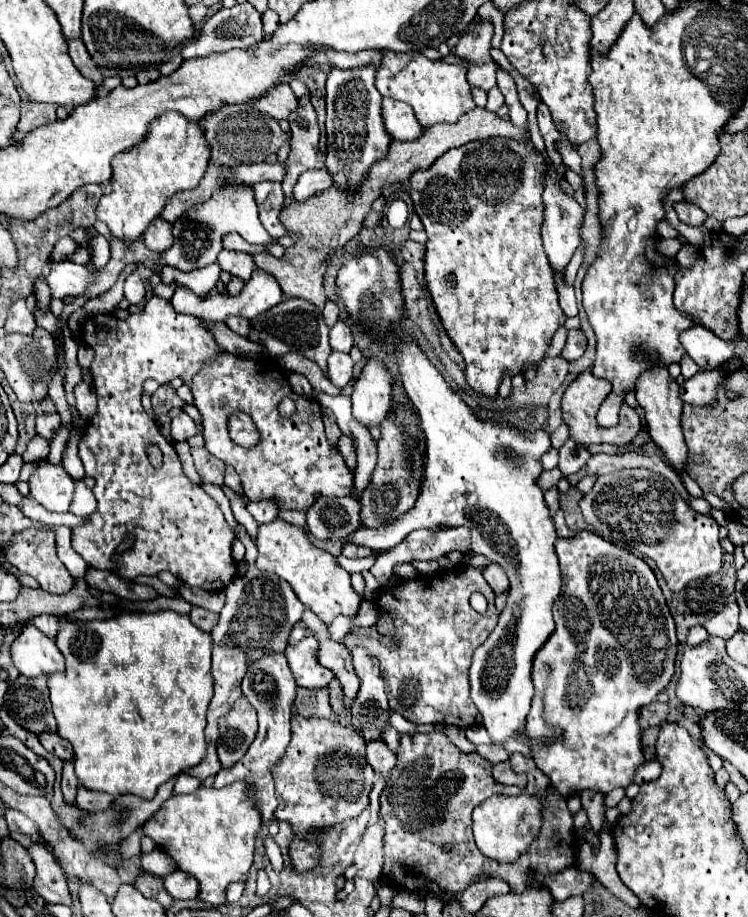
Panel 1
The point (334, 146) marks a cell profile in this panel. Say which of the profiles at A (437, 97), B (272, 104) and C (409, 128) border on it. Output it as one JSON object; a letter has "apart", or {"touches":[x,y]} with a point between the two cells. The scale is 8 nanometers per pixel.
{"A":{"touches":[375,85]},"B":"apart","C":{"touches":[383,120]}}

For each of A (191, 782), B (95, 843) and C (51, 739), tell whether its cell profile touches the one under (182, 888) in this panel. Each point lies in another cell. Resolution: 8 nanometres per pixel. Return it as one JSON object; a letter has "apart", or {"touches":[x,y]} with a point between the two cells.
{"A":"apart","B":"apart","C":"apart"}

